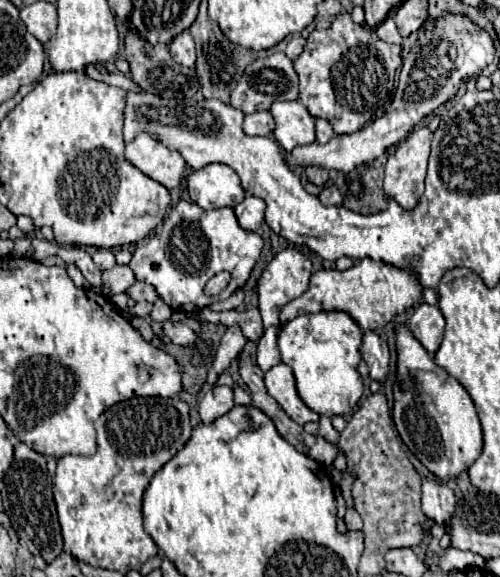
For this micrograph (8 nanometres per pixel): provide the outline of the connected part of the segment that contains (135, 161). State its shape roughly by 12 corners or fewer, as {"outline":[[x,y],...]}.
{"outline":[[146,133],[126,145],[126,159],[166,189],[186,169],[180,153]]}

